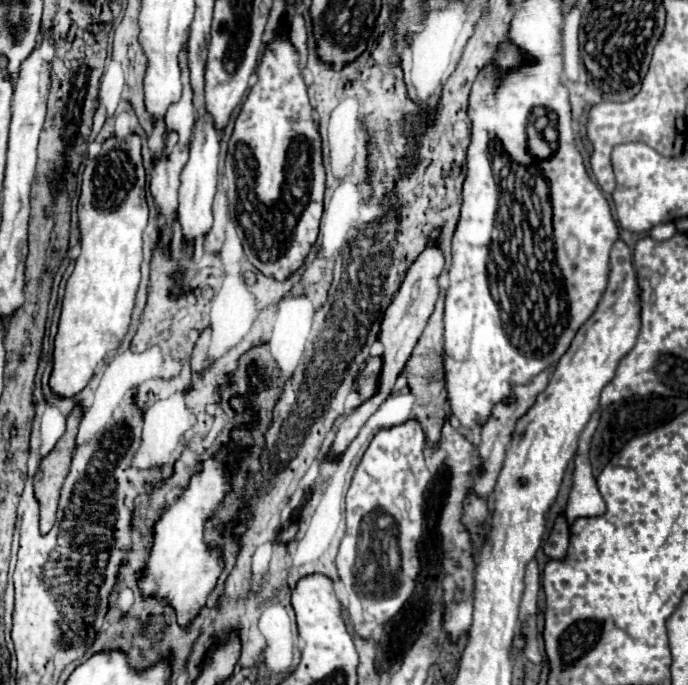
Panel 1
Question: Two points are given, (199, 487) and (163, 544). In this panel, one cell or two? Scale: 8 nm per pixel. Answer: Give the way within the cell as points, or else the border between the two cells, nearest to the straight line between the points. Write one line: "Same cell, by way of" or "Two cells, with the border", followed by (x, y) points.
Same cell, by way of (184, 516)

